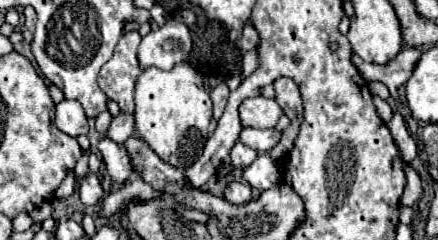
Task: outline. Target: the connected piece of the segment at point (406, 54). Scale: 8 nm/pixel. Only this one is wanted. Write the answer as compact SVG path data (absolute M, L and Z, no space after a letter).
M405 48L401 50L391 62L379 66L379 64L369 64L365 60L361 60L357 54L351 56L351 62L355 64L355 68L359 70L359 74L367 80L367 82L383 82L387 86L390 95L396 100L399 109L402 107L400 95L393 95L395 90L401 88L405 84L405 80L409 80L411 72L413 72L413 64L417 62L417 56L421 56L419 50L415 48Z

